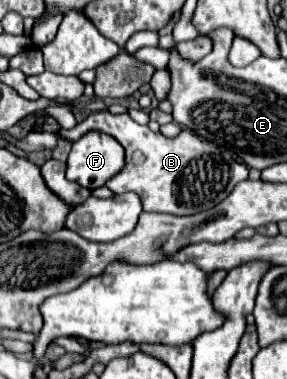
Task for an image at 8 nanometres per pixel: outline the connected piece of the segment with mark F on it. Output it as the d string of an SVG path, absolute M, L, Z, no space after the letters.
M88 131L72 145L66 177L86 189L98 189L122 167L124 147L102 131Z

